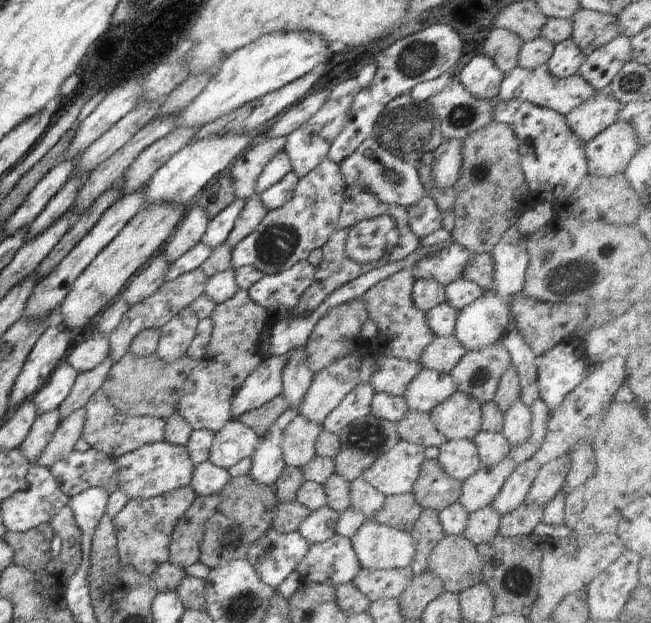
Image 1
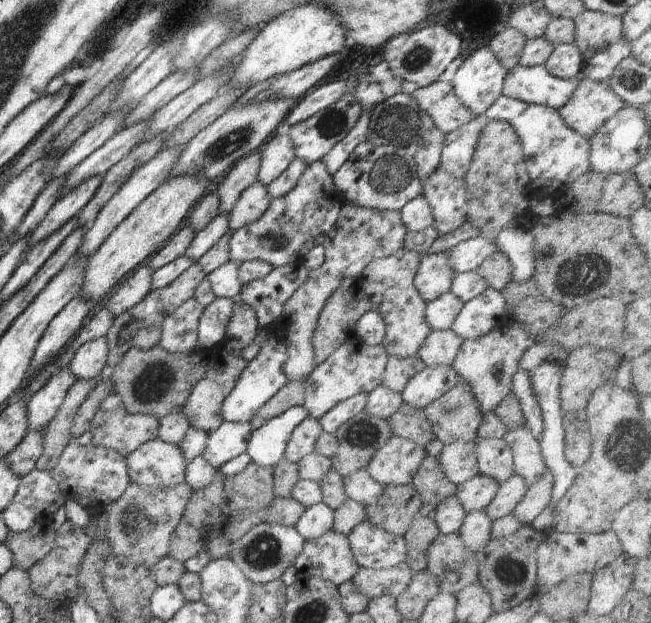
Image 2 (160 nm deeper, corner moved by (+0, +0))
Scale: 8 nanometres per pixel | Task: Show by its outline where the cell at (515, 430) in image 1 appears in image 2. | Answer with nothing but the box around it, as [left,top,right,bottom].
[503,424,547,487]

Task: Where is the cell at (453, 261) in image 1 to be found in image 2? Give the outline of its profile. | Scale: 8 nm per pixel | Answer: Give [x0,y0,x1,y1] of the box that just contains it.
[451,237,499,273]

